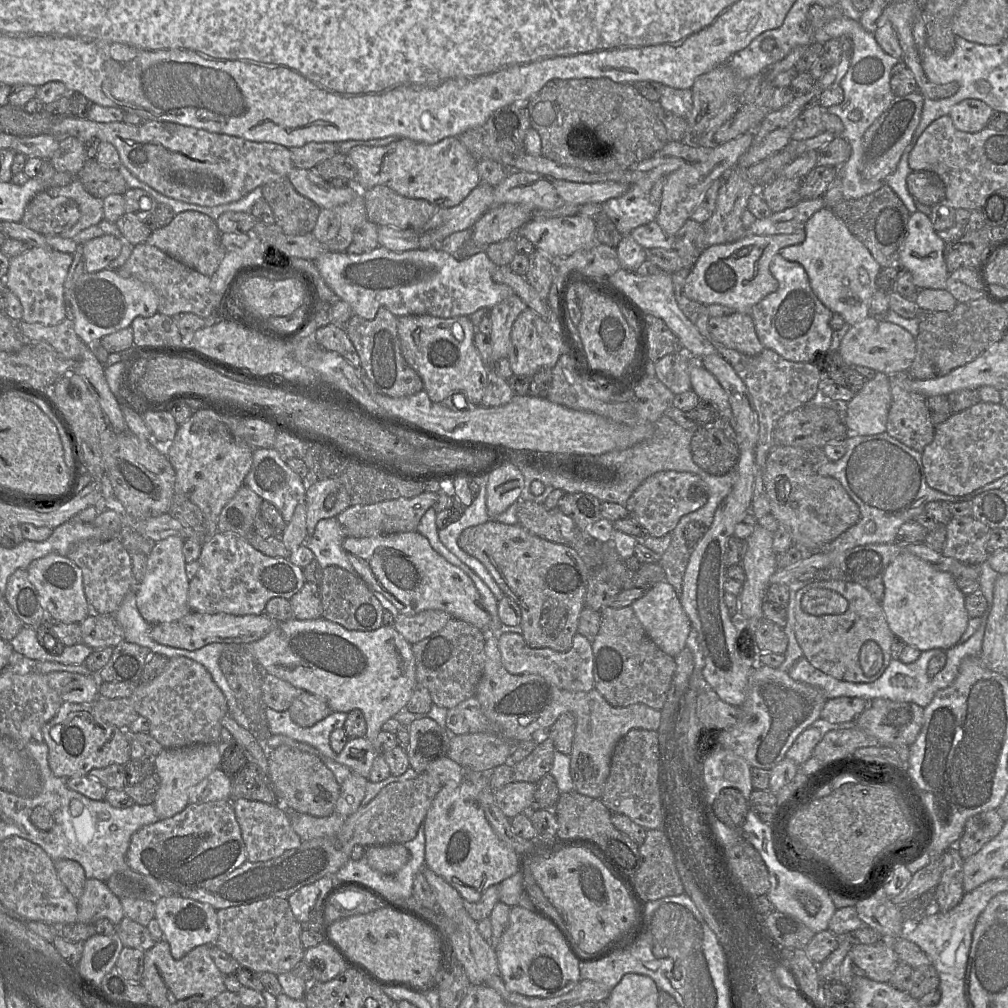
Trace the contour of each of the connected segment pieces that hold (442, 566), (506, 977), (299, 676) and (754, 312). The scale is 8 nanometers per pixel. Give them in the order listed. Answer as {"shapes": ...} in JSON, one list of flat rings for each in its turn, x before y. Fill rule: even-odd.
{"shapes":[[[417,530,364,538,347,536,343,549,358,575,390,600,399,612,414,615,424,610,443,610,453,619,465,621,483,632,487,630,491,617,473,581,436,552]],[[520,905,510,908,508,926,494,949,499,974,506,988,512,992,525,996,550,998,569,992,581,981,579,962,567,948,557,928,540,914]],[[291,618,281,621,263,638,246,644,264,674,274,675,293,686,323,699,332,712,349,713,360,709,365,717,365,738,378,753,377,737,383,724,406,708,417,684,416,661,409,643,394,626,381,626,374,631,349,630,342,625,325,619,299,620]],[[778,253,772,259,770,272,778,281,778,289,755,304,750,313,760,342,764,348,775,351,787,360,819,363,819,359,823,357,817,356,816,353,829,351,831,345,833,329,830,326,830,320,833,313,817,298,805,269,799,263,788,261]]]}

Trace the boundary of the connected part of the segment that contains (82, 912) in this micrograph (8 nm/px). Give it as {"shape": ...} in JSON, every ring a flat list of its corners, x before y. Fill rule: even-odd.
{"shape":[[86,879,83,893,77,900,77,923,94,925,105,918,117,925,124,917,120,899,106,883,98,879]]}

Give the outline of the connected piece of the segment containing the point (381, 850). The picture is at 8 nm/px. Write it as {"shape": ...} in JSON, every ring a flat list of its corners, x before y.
{"shape":[[388,844,367,847,366,857,374,870,393,875,409,862,411,856,404,844]]}

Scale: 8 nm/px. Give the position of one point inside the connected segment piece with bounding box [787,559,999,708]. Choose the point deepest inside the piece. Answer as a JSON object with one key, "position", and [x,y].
{"position":[900,682]}

